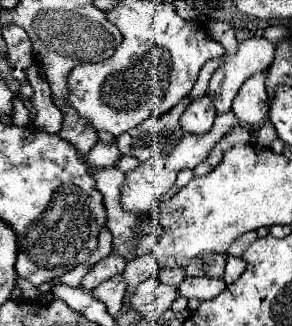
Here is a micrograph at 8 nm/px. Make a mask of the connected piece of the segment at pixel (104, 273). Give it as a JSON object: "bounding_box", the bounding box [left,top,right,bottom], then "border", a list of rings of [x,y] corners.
{"bounding_box":[80,254,126,290],"border":[[[110,254],[110,256],[104,258],[102,262],[98,262],[98,264],[82,278],[80,288],[82,288],[82,290],[92,290],[92,288],[96,288],[100,282],[112,278],[114,274],[122,274],[124,266],[126,266],[126,262],[122,262],[122,258],[118,258],[118,256],[114,258],[114,256]]]}

